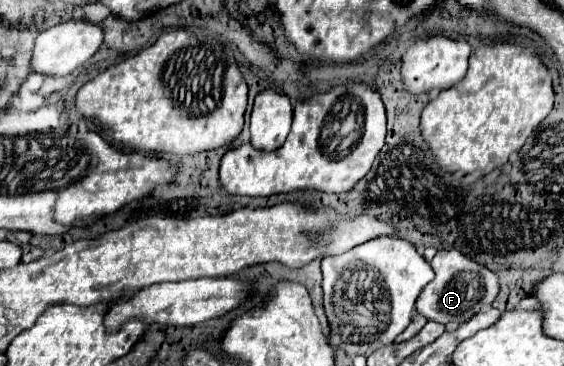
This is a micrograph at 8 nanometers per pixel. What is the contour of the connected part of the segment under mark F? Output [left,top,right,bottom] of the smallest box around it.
[415,249,499,323]

